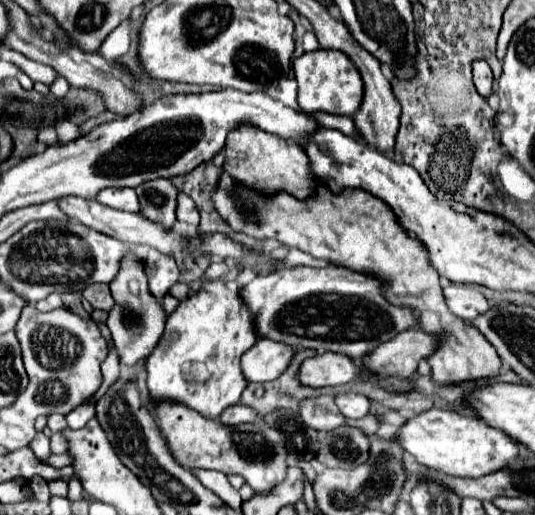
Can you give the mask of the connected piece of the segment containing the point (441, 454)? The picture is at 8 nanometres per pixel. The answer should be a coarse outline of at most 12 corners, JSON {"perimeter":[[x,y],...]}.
{"perimeter":[[413,416],[397,434],[419,464],[481,478],[519,444],[481,418]]}

